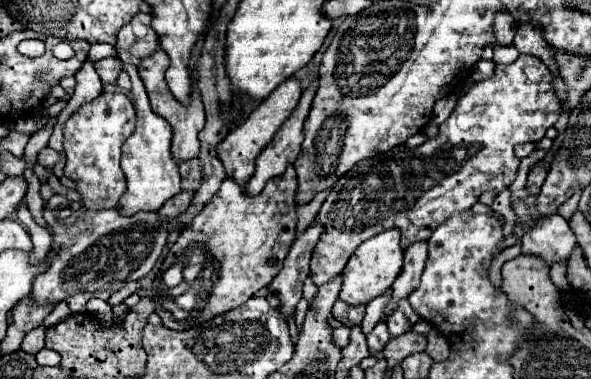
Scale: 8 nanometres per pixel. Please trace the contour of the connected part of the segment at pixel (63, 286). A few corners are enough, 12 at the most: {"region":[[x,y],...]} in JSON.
{"region":[[157,211],[53,223],[39,303],[107,301],[145,277],[171,231]]}

